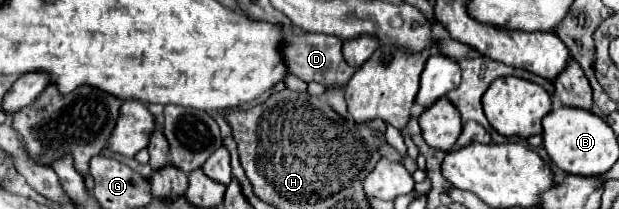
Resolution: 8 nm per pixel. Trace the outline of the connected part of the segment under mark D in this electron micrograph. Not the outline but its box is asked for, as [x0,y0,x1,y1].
[281,34,355,86]

